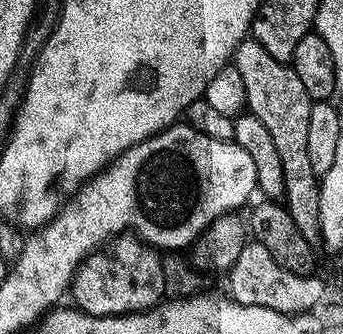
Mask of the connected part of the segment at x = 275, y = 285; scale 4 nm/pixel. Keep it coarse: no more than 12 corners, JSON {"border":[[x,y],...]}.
{"border":[[243,246],[227,270],[243,306],[296,314],[326,299],[320,275],[283,270],[267,246]]}

